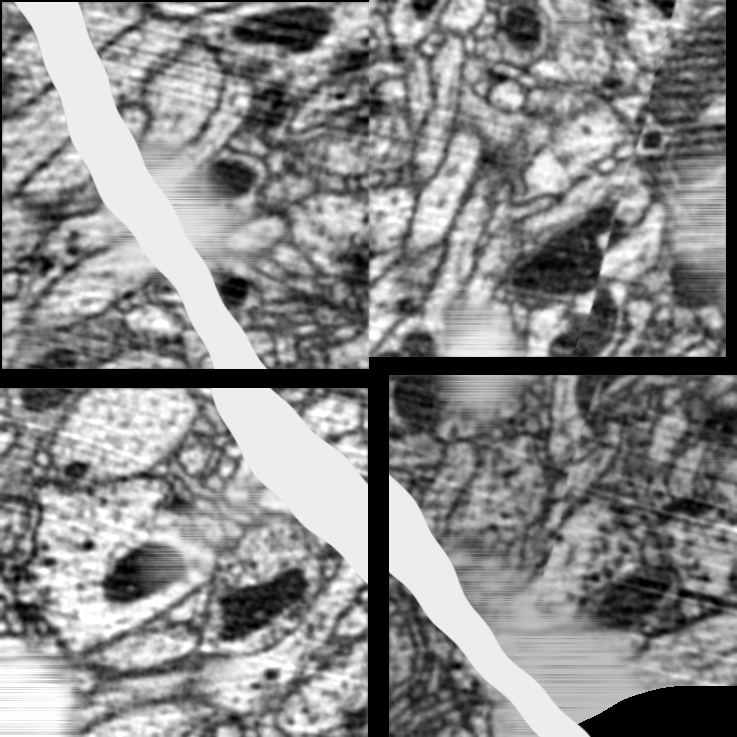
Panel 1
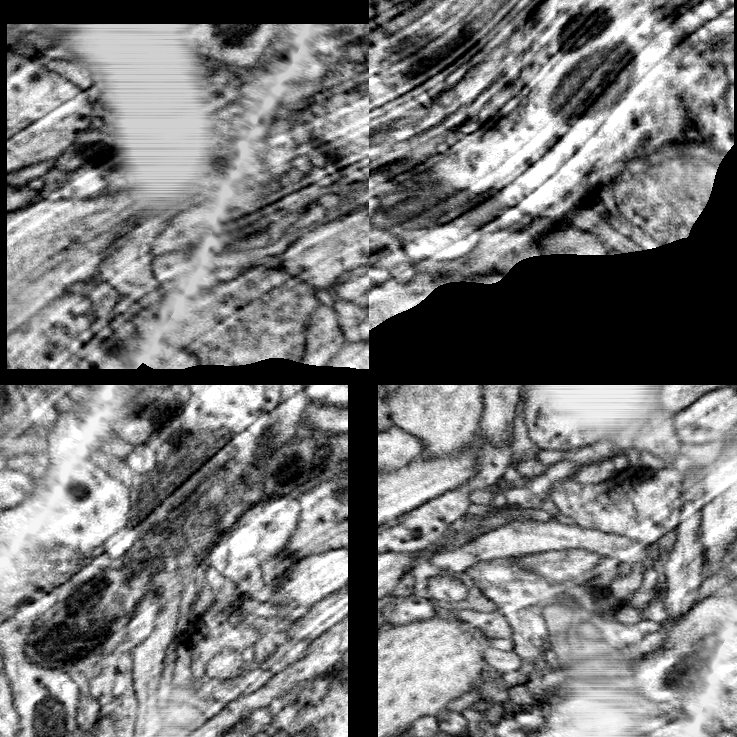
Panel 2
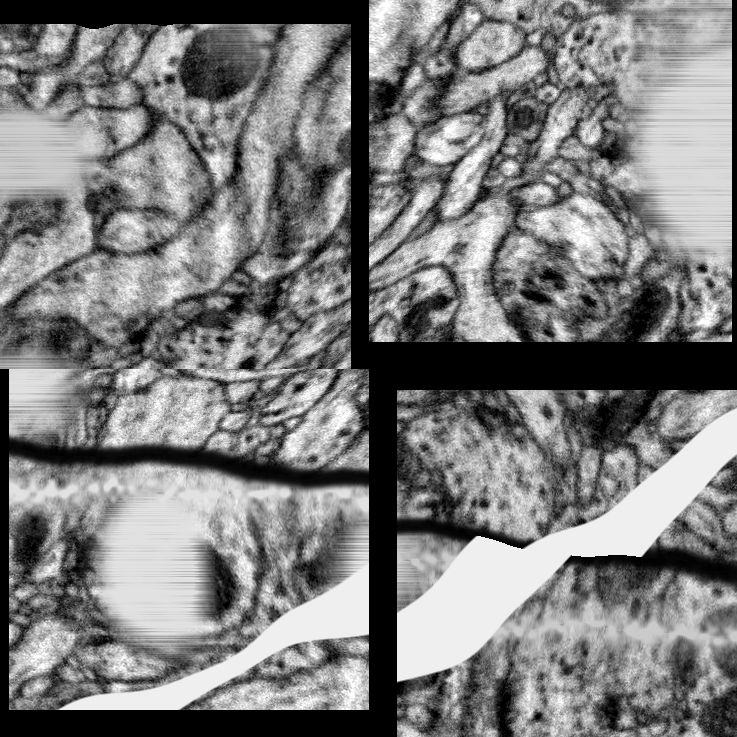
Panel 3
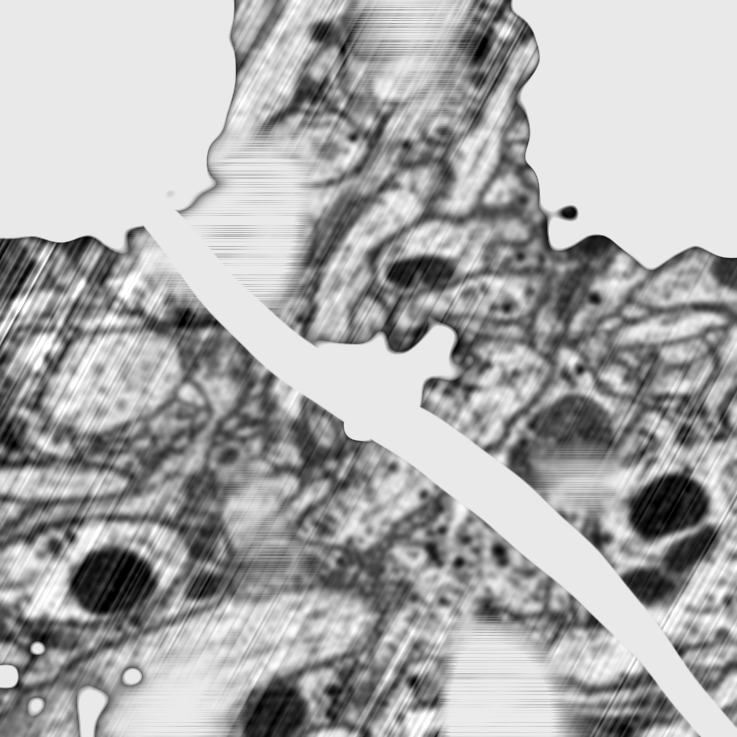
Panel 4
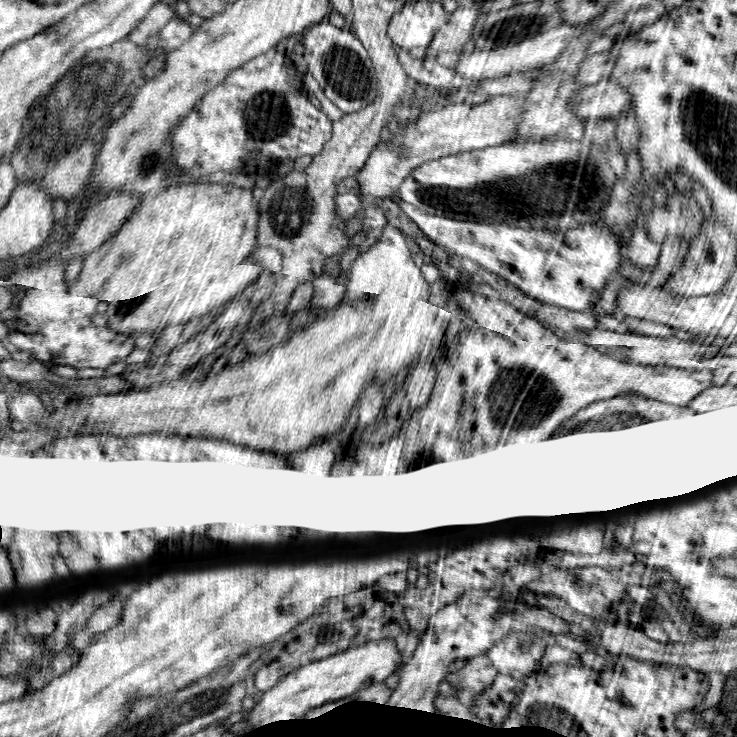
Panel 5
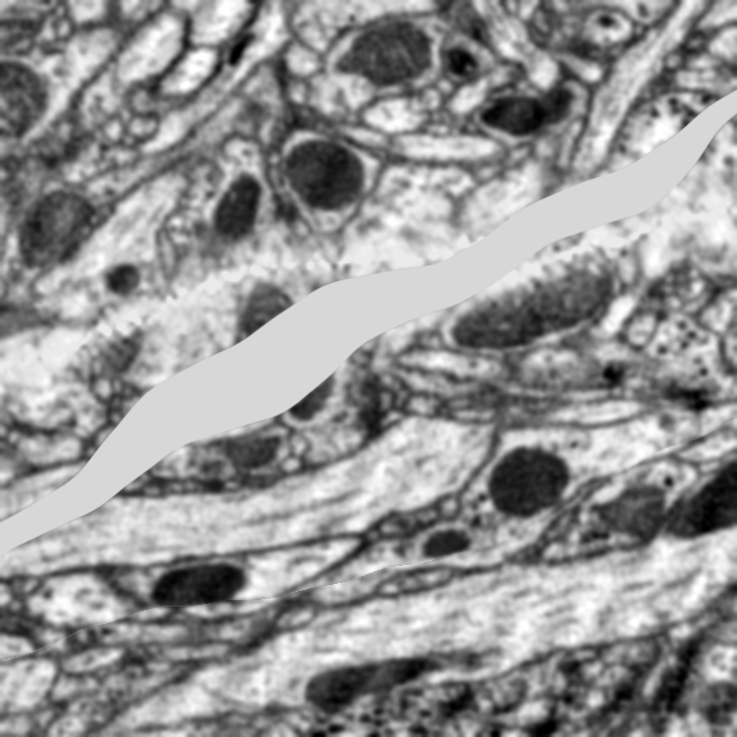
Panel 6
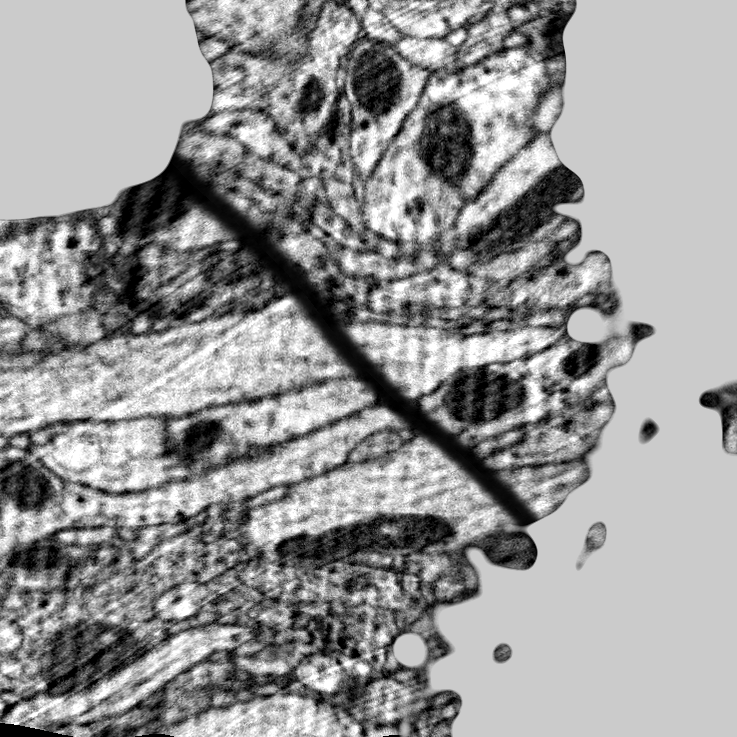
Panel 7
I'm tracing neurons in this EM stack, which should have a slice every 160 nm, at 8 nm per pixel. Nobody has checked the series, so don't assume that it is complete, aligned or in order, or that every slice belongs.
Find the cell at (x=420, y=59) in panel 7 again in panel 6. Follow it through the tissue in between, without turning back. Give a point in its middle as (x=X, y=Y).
(x=466, y=148)

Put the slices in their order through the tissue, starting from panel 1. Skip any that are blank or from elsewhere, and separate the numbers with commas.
1, 2, 3, 4, 5, 6, 7

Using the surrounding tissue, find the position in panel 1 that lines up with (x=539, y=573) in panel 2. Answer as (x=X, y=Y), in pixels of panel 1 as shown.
(x=285, y=235)

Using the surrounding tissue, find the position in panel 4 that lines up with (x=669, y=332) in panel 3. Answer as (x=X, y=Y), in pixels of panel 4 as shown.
(x=618, y=272)

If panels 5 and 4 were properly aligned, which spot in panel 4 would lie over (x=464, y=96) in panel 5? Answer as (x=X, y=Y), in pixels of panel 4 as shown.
(x=458, y=137)

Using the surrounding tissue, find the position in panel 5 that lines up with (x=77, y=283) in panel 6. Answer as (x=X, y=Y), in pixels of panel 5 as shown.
(x=90, y=177)

